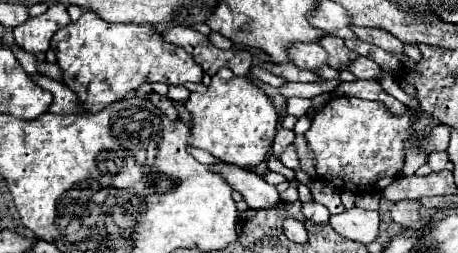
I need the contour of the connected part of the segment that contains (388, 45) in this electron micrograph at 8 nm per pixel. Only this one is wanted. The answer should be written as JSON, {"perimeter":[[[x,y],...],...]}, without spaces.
{"perimeter":[[[353,25],[353,33],[357,35],[357,39],[361,41],[367,41],[367,43],[373,43],[389,53],[395,53],[395,55],[403,55],[405,53],[405,43],[397,37],[393,37],[391,33],[383,31],[383,29],[361,29],[361,27],[355,27]]]}

